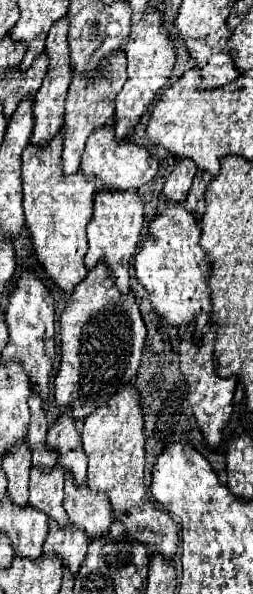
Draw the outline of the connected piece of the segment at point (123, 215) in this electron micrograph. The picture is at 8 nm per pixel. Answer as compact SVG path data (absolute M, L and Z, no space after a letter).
M128 189L124 193L104 193L96 191L94 197L94 217L88 223L88 253L84 257L84 263L88 269L94 269L94 265L104 259L108 269L112 271L116 289L122 295L128 295L128 269L130 269L130 257L136 253L142 241L142 225L144 225L144 211L142 201L136 195L136 189Z

